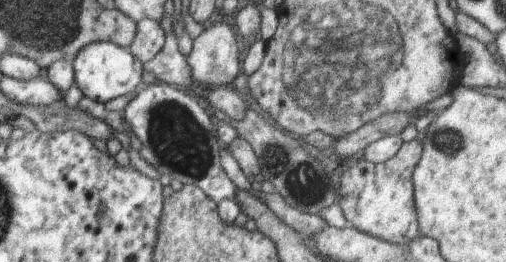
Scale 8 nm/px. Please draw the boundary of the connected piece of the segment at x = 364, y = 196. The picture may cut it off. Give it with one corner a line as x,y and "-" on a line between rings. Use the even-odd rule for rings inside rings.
420,136
409,142
403,142
398,152
386,162
371,163
359,156
353,164
342,170
338,190
339,204
348,224
360,232
395,245
408,245
410,241
420,236
413,191
413,172
420,162
422,153
423,141

